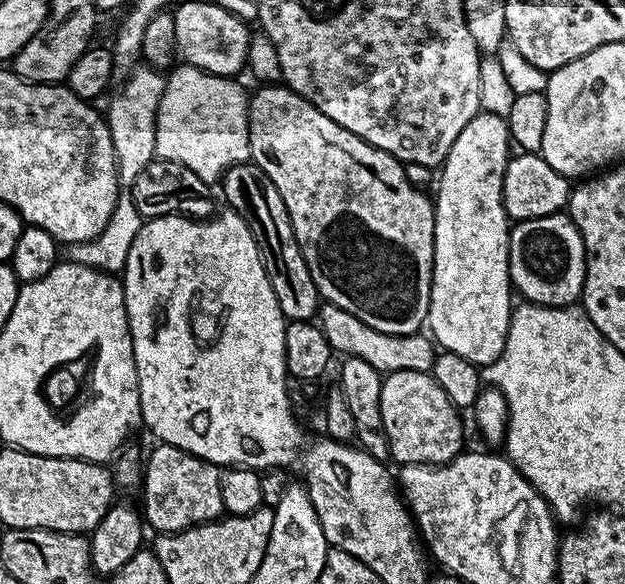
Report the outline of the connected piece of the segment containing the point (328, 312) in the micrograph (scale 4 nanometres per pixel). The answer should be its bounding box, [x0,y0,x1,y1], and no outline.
[317,304,437,375]

